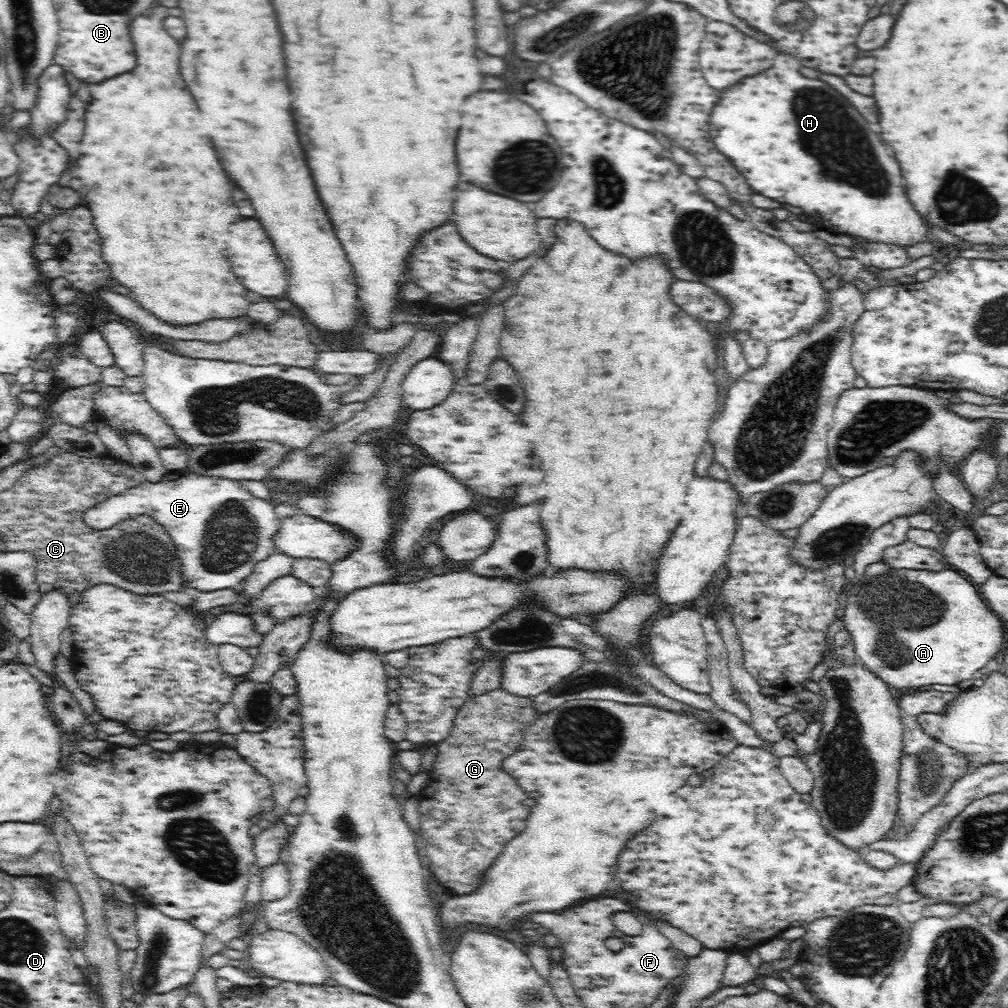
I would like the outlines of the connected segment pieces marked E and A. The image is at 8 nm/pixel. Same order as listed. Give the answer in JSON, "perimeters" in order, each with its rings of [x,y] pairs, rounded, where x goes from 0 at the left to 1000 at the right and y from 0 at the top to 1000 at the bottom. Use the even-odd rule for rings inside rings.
{"perimeters":[[[[185,466],[167,467],[157,478],[144,476],[134,484],[127,484],[115,492],[98,498],[96,501],[80,508],[81,518],[93,526],[103,526],[135,511],[149,511],[167,527],[175,541],[175,547],[181,557],[181,571],[188,586],[209,586],[214,584],[230,584],[246,571],[249,562],[254,557],[262,556],[273,548],[269,540],[269,530],[275,527],[279,514],[272,508],[268,498],[254,494],[243,486],[237,476],[218,474],[218,472],[202,472]]],[[[869,558],[861,560],[857,564],[857,569],[853,575],[846,580],[842,585],[842,597],[837,603],[836,619],[837,623],[843,627],[844,633],[847,637],[848,648],[851,656],[863,666],[869,668],[875,675],[879,676],[888,688],[892,688],[898,684],[910,684],[923,680],[951,680],[952,677],[966,673],[968,667],[978,661],[982,655],[988,653],[992,647],[992,639],[994,639],[994,619],[990,611],[978,602],[974,596],[970,584],[966,583],[966,579],[960,577],[951,567],[944,563],[937,563],[931,567],[923,567],[919,565],[899,565],[878,563],[875,559]]]]}

